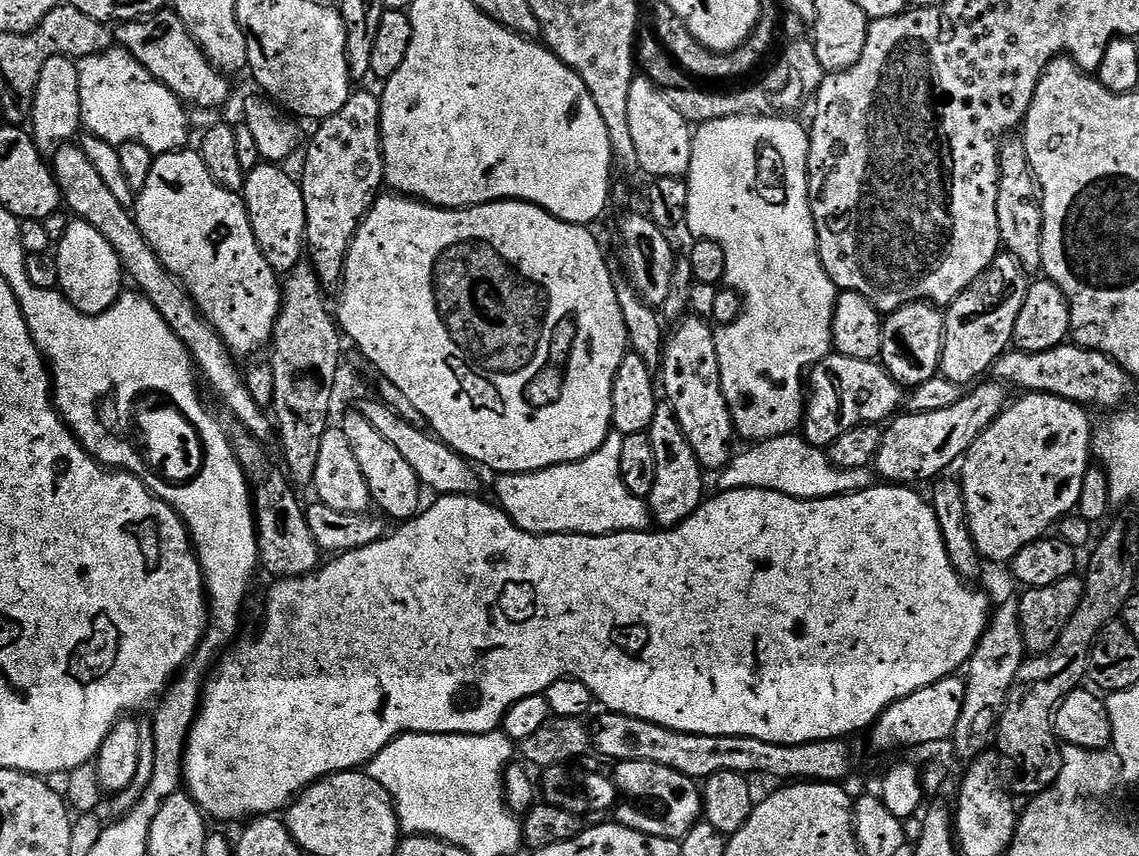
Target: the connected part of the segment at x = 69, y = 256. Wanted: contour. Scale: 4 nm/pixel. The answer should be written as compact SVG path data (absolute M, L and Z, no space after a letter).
M73 219L66 226L66 234L55 245L56 261L58 262L59 291L75 308L87 316L97 316L122 295L120 283L125 283L126 277L120 266L118 254L114 254L114 246L94 230L85 220Z

